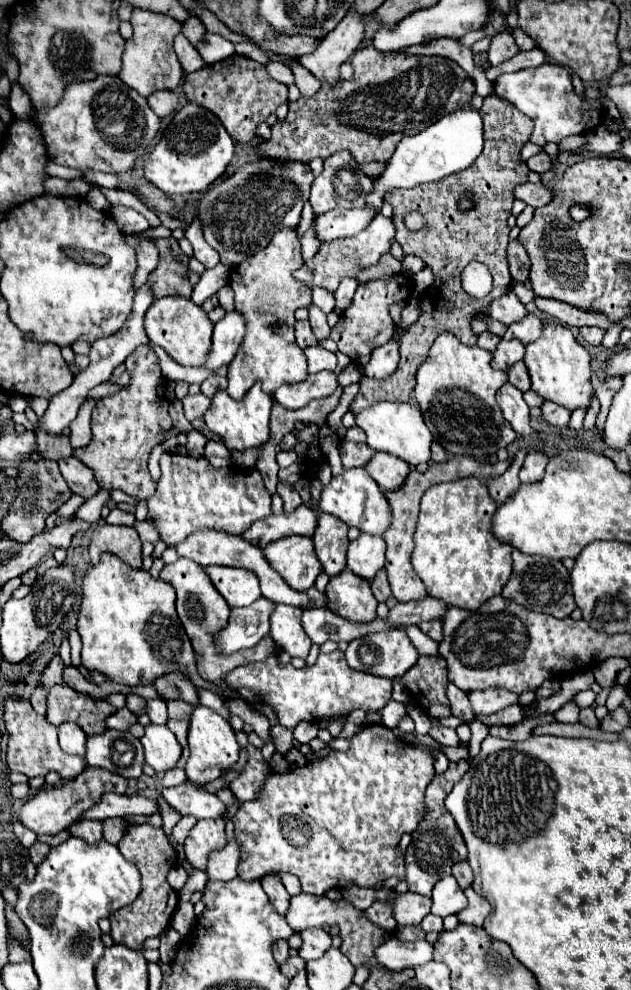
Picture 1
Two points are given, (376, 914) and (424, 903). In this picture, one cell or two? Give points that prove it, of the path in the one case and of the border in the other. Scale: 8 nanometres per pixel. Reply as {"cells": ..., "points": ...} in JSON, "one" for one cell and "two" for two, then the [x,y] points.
{"cells":"two","points":[[378,900],[380,902],[388,903],[392,907],[393,917],[396,919],[396,922],[399,925]]}

